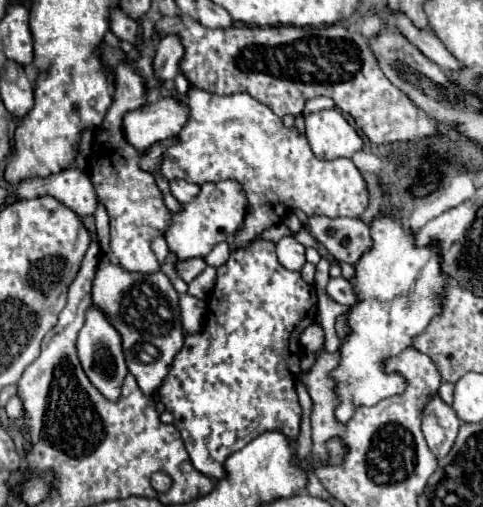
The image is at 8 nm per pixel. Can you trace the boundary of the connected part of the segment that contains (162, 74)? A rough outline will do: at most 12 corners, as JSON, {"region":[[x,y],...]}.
{"region":[[163,34],[153,60],[159,80],[173,80],[183,58],[175,34]]}

